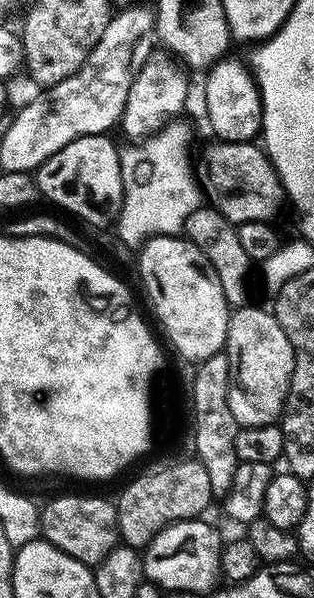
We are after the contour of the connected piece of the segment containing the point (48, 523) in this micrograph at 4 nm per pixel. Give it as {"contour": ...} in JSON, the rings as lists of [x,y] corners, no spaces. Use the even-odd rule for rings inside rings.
{"contour":[[[59,495],[43,503],[41,512],[42,538],[77,561],[88,565],[100,563],[109,557],[114,547],[120,546],[117,513],[112,500],[98,499],[95,495]]]}

